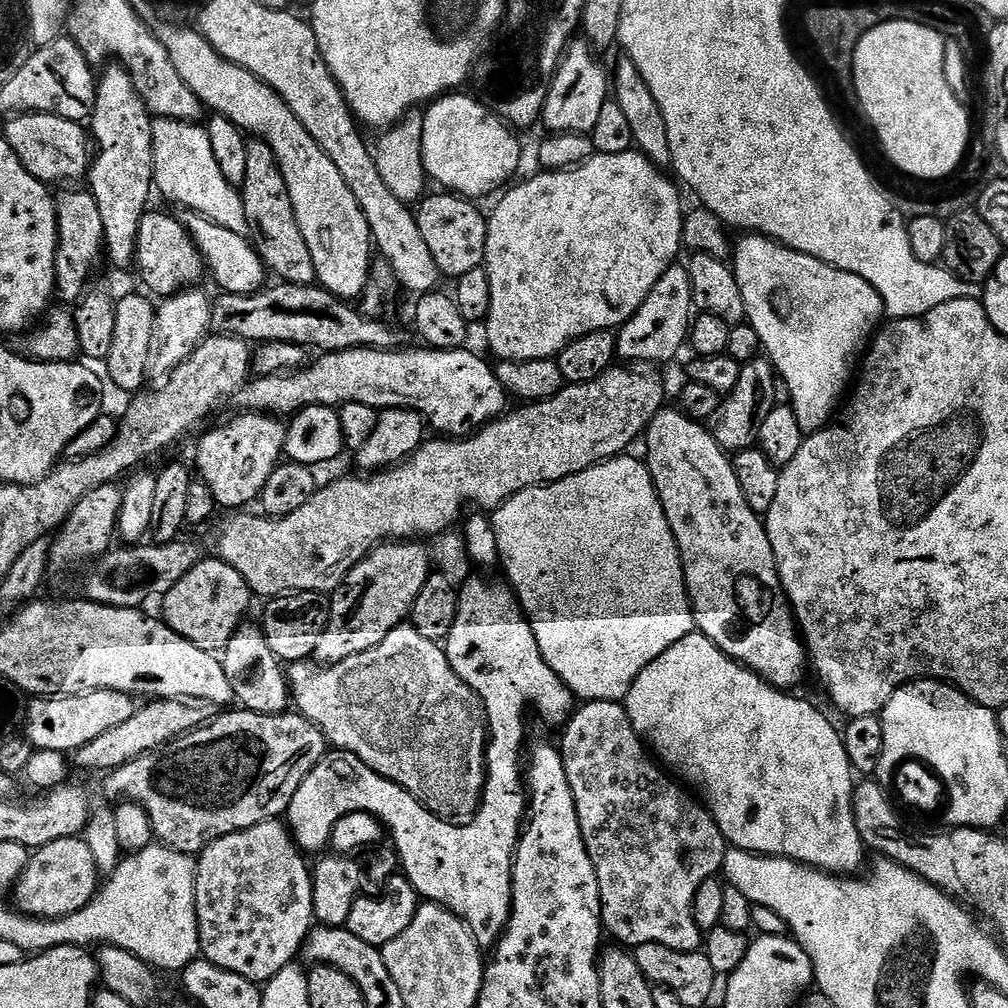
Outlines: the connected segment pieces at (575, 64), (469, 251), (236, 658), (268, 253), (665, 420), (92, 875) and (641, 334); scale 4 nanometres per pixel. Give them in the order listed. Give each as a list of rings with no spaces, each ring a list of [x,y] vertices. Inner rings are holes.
[[[573,42],[569,44],[567,52],[560,59],[559,66],[552,76],[548,86],[542,124],[549,129],[549,133],[573,132],[574,134],[590,134],[602,111],[602,106],[610,98],[610,72],[600,65],[597,53],[591,43]]]
[[[440,194],[444,196],[425,195],[415,209],[418,231],[430,254],[434,254],[434,262],[438,262],[441,277],[455,278],[468,271],[481,267],[486,254],[486,234],[488,233],[488,218],[479,212],[473,201],[455,194]]]
[[[251,622],[241,624],[224,648],[222,663],[226,678],[230,678],[230,686],[236,695],[235,703],[241,709],[267,716],[289,711],[290,685],[286,668],[274,650],[270,650],[270,642],[266,642],[263,627],[256,625],[255,628]]]
[[[255,138],[248,140],[246,150],[246,178],[239,189],[240,197],[246,210],[248,236],[256,245],[256,253],[264,259],[264,267],[285,284],[316,284],[314,258],[310,258],[310,249],[306,246],[306,238],[302,238],[302,230],[298,230],[298,218],[294,218],[294,206],[290,202],[290,190],[286,190],[286,182],[282,178],[282,170],[276,161],[274,150],[264,140]]]
[[[665,406],[660,409],[660,413],[648,424],[647,440],[648,456],[646,455],[646,463],[652,475],[654,486],[660,495],[662,510],[666,510],[666,518],[674,530],[674,538],[678,542],[678,550],[682,558],[684,577],[688,587],[688,597],[692,603],[692,613],[696,619],[697,629],[703,632],[705,636],[711,638],[731,660],[737,660],[739,664],[743,664],[751,672],[758,673],[768,684],[772,684],[781,690],[795,689],[792,687],[803,682],[804,671],[809,671],[810,668],[808,649],[801,637],[796,622],[796,615],[792,613],[792,606],[788,602],[788,596],[784,593],[784,587],[776,569],[774,550],[770,546],[768,531],[764,528],[764,521],[756,515],[754,510],[750,510],[750,506],[746,506],[746,497],[742,494],[742,486],[738,486],[738,474],[734,474],[734,466],[732,465],[729,453],[718,446],[718,442],[712,437],[711,431],[701,421],[692,420],[676,406],[672,406],[672,408],[671,406]]]
[[[80,836],[70,838],[58,838],[58,842],[50,842],[46,846],[35,849],[28,857],[26,870],[16,881],[15,895],[20,895],[19,911],[25,916],[41,916],[50,918],[62,918],[66,914],[74,914],[82,910],[95,898],[98,889],[102,884],[102,874],[94,862],[94,854],[90,846]]]
[[[670,267],[662,278],[658,278],[658,282],[654,282],[654,290],[646,294],[646,302],[642,302],[642,306],[638,306],[636,313],[619,329],[616,337],[617,357],[632,366],[664,364],[686,348],[693,319],[692,286],[687,267]]]

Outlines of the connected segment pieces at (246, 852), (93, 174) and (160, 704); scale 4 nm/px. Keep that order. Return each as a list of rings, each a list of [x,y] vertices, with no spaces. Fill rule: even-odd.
[[[279,819],[267,820],[258,826],[250,826],[241,832],[230,834],[226,838],[218,838],[196,860],[196,917],[198,918],[198,934],[200,935],[200,956],[222,970],[230,970],[230,974],[242,974],[242,978],[257,982],[267,982],[278,974],[278,970],[289,967],[295,956],[301,955],[304,940],[314,927],[314,894],[312,893],[312,868],[307,864],[305,853],[296,847],[292,833]]]
[[[109,63],[96,81],[96,101],[90,117],[94,155],[90,160],[86,184],[94,202],[98,202],[102,217],[106,260],[116,268],[131,269],[135,265],[138,226],[145,212],[149,211],[148,199],[154,196],[153,119],[152,113],[134,90],[130,74],[119,64]]]
[[[154,700],[137,707],[134,715],[122,726],[114,726],[114,730],[106,730],[106,734],[94,738],[94,742],[86,742],[74,754],[74,764],[85,768],[88,772],[107,774],[123,764],[134,762],[134,758],[142,758],[142,754],[157,752],[162,746],[174,742],[180,736],[201,728],[217,715],[217,705],[207,704],[204,700]]]

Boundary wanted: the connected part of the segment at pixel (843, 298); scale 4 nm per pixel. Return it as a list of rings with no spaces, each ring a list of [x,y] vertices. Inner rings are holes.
[[[744,234],[739,238],[741,240],[736,240],[734,244],[734,271],[738,278],[738,290],[742,290],[742,302],[746,302],[747,323],[758,334],[761,349],[772,361],[777,377],[784,380],[790,390],[790,407],[798,418],[798,426],[802,426],[805,434],[822,430],[837,415],[853,383],[854,373],[874,333],[885,319],[882,298],[878,290],[874,290],[866,278],[858,278],[858,274],[838,270],[766,236]]]

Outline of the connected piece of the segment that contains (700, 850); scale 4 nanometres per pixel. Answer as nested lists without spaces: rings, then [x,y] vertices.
[[[589,700],[581,703],[579,707],[573,711],[572,715],[569,716],[568,723],[563,725],[562,732],[564,732],[564,737],[558,740],[558,747],[564,759],[564,765],[566,766],[566,778],[570,782],[572,793],[574,794],[574,806],[578,810],[578,826],[582,830],[582,838],[586,842],[586,850],[590,854],[590,862],[594,862],[594,874],[598,874],[600,919],[602,921],[603,931],[607,933],[607,935],[609,932],[609,934],[616,939],[613,941],[615,941],[617,945],[627,946],[632,950],[640,944],[657,944],[658,946],[670,946],[670,950],[682,950],[683,952],[701,951],[702,933],[698,922],[694,922],[694,914],[692,913],[694,910],[694,894],[698,894],[698,886],[702,886],[702,882],[713,879],[713,877],[723,869],[726,841],[722,830],[718,830],[718,826],[714,822],[714,818],[709,814],[707,807],[705,807],[687,787],[677,783],[677,781],[653,759],[644,741],[641,740],[639,734],[633,730],[628,712],[624,708],[623,703],[615,700]]]

